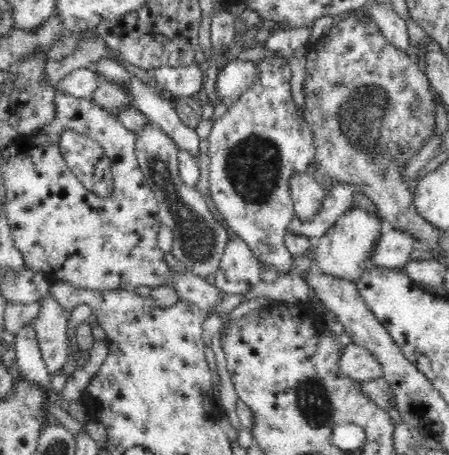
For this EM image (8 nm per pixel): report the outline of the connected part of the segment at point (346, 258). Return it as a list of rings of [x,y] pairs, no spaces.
[[[357,207],[348,209],[338,221],[319,239],[315,248],[314,267],[324,273],[340,277],[350,282],[358,281],[370,266],[370,255],[374,253],[378,237],[381,234],[383,219],[377,211],[376,215],[370,214]]]

